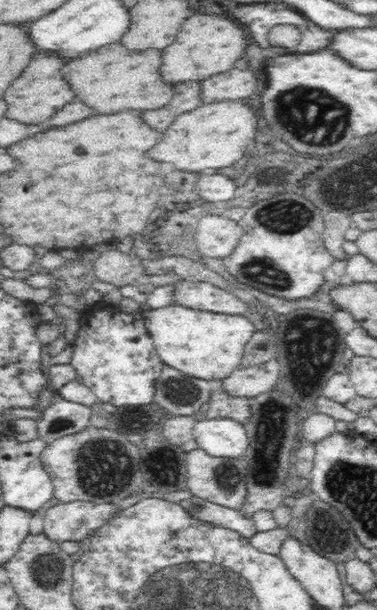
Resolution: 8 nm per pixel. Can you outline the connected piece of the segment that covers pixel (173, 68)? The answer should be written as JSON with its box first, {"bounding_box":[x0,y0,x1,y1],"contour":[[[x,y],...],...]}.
{"bounding_box":[161,16,246,85],"contour":[[[191,16],[183,21],[181,30],[177,32],[175,44],[171,44],[167,50],[163,50],[163,62],[161,62],[161,78],[165,84],[176,85],[185,81],[199,81],[223,73],[233,68],[234,62],[241,54],[246,53],[246,35],[241,26],[229,17]]]}

